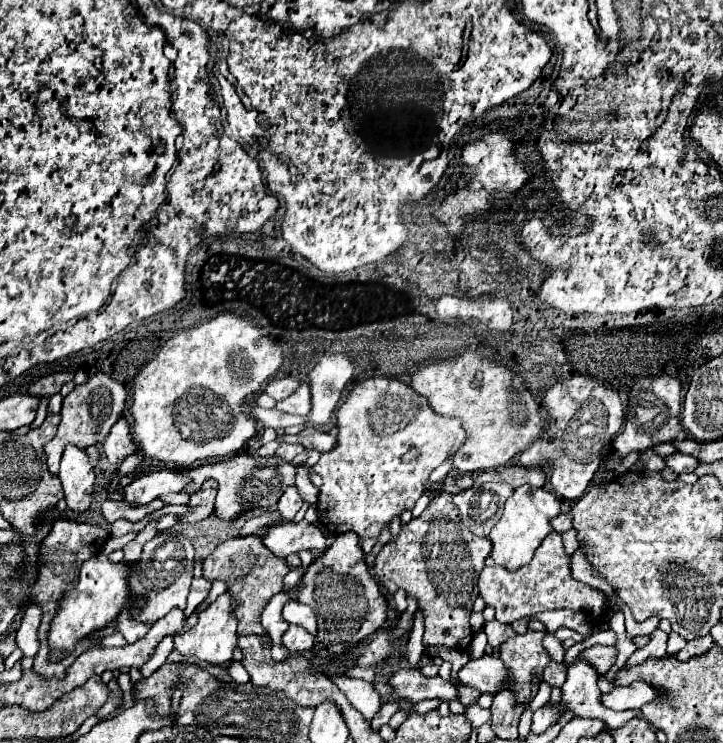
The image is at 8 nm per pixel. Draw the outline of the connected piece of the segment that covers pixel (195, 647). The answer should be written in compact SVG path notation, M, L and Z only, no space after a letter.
M229 591L219 595L205 611L201 611L199 621L189 631L175 635L175 649L183 655L193 655L205 659L211 665L221 665L231 661L237 647L237 617L235 617L235 599Z

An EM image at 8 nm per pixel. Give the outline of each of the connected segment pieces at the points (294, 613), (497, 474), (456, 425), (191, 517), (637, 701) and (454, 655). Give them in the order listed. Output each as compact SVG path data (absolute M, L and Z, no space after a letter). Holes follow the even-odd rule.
M289 601L283 609L283 619L293 623L293 625L301 625L305 627L311 635L317 635L317 619L311 607L301 605L297 601Z
M511 465L505 469L493 469L487 473L481 473L475 477L475 487L481 487L487 481L503 481L509 483L511 487L521 487L521 485L531 485L531 487L543 487L545 477L541 471L535 469L525 469L519 465Z
M371 377L359 383L349 391L337 411L337 445L323 453L319 463L311 467L323 477L317 501L319 521L331 533L353 529L361 539L377 539L385 523L403 509L413 509L415 501L427 489L431 471L439 467L451 447L459 447L463 439L465 431L461 421L435 413L429 401L411 385L389 377ZM411 445L421 449L421 457L413 463L401 463L401 455Z
M207 479L199 491L195 491L191 495L191 501L189 501L189 513L185 517L181 517L181 521L185 523L195 523L195 521L201 521L205 517L209 517L215 509L215 493L217 493L217 483L215 479Z
M637 681L627 687L615 687L611 693L603 695L603 705L613 711L627 711L627 709L641 709L645 703L659 701L663 693L653 687L651 683Z
M433 647L433 649L429 649L429 653L431 655L439 655L441 659L445 659L445 661L449 661L453 665L453 669L451 669L451 681L459 685L459 681L455 679L455 671L459 667L463 667L463 663L467 663L469 655L463 653L463 651L459 651L459 649L447 649L447 647Z

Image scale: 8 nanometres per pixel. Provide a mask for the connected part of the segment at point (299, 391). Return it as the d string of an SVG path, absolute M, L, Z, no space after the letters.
M301 383L287 399L277 401L275 409L291 415L307 415L311 411L311 389L307 383Z

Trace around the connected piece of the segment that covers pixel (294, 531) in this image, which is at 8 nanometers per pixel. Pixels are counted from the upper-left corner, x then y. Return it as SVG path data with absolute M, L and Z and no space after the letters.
M283 519L283 521L271 525L269 529L265 529L265 531L261 533L261 541L263 541L263 545L265 545L273 555L277 555L277 557L287 557L287 555L297 553L297 551L301 551L301 549L317 549L317 551L323 551L323 549L327 547L325 537L323 537L321 531L317 529L317 525L307 523L305 519L299 521L299 523L295 523L295 521L285 521L285 519Z

